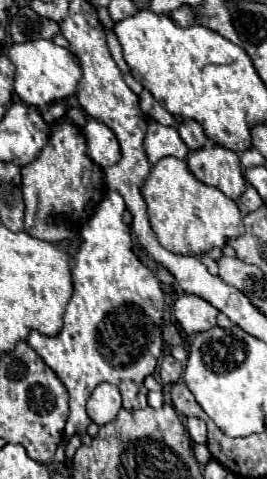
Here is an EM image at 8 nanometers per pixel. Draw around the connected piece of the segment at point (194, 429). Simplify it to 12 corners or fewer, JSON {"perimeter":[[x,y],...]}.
{"perimeter":[[188,417],[186,429],[194,443],[206,443],[206,423]]}

